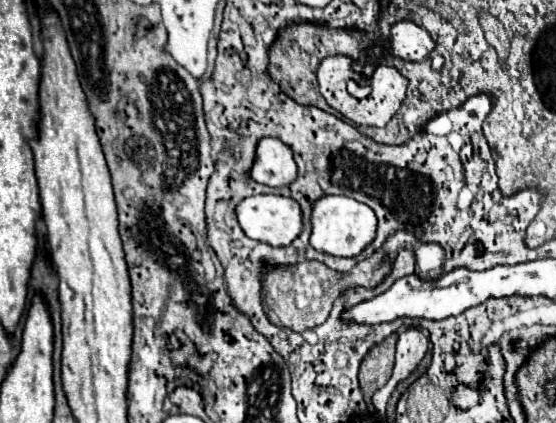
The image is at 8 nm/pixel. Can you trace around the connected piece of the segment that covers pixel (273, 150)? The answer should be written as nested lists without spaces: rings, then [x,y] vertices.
[[[261,139],[251,177],[269,187],[285,187],[293,183],[293,179],[297,179],[297,163],[291,147],[285,147],[281,139]]]

